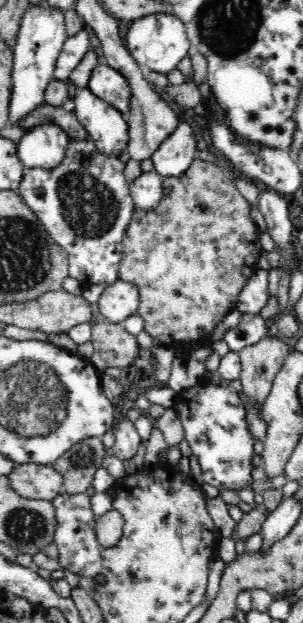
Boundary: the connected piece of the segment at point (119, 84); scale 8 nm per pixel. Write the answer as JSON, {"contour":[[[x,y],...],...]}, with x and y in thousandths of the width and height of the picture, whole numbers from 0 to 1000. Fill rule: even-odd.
{"contour":[[[350,100],[327,104],[297,122],[290,141],[350,161],[399,181],[422,181],[429,146],[416,127]]]}

